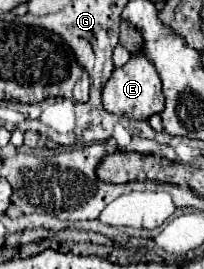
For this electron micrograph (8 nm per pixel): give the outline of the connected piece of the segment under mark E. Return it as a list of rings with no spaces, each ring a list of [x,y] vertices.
[[[132,55],[126,65],[116,67],[112,71],[112,77],[106,81],[106,87],[102,89],[102,105],[106,111],[130,119],[148,119],[154,113],[160,113],[164,109],[164,95],[154,65],[142,55]]]

